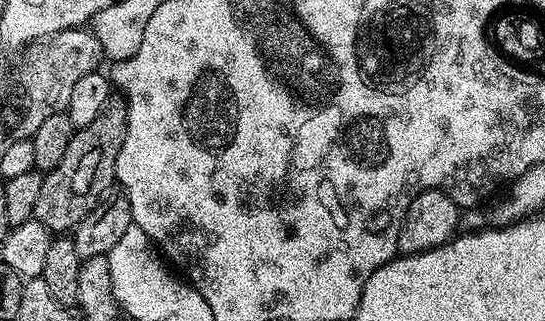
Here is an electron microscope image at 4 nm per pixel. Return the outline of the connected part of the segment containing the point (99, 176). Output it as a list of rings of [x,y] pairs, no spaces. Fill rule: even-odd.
[[[112,100],[89,126],[78,128],[74,132],[63,153],[63,159],[55,169],[44,174],[33,216],[50,232],[65,233],[74,230],[111,189],[110,185],[116,180],[115,161],[118,160],[126,136],[128,111],[128,104],[124,100]]]

